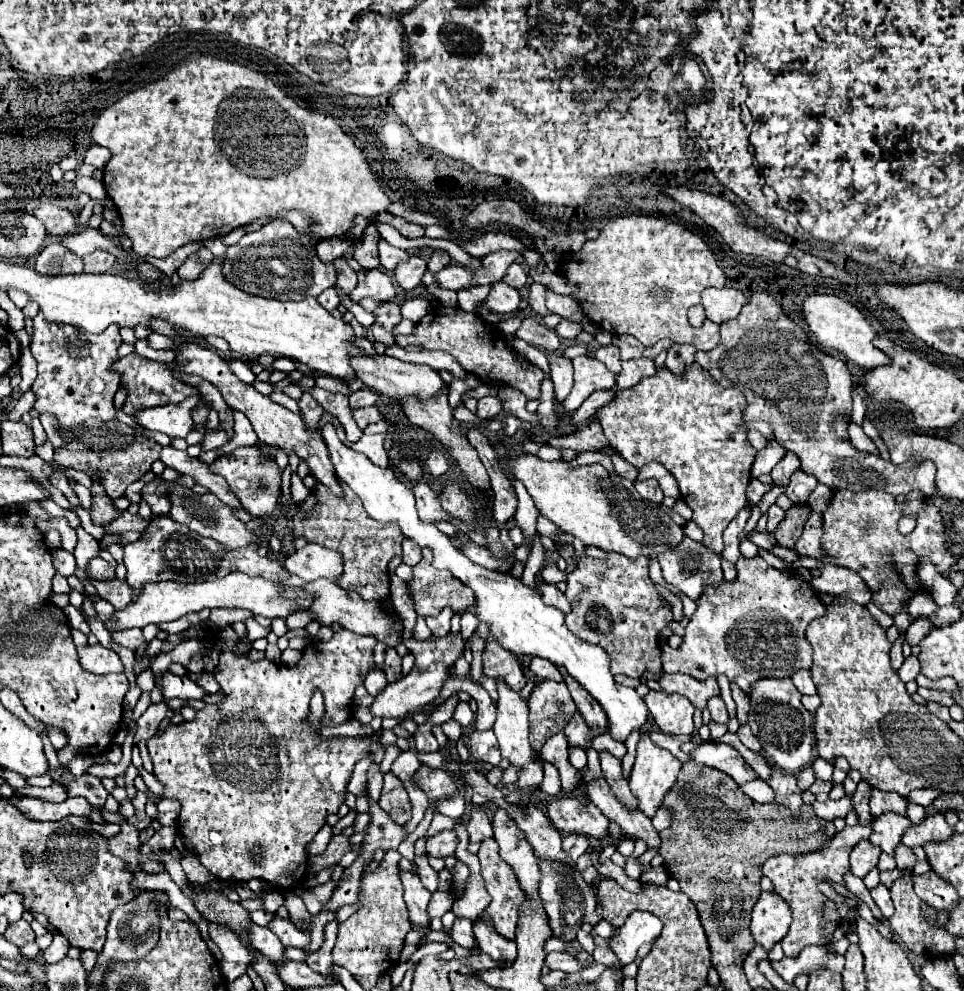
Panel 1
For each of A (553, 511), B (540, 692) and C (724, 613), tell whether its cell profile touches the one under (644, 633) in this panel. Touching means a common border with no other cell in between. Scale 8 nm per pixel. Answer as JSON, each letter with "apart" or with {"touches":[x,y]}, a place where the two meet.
{"A":{"touches":[627,557]},"B":"apart","C":{"touches":[660,656]}}

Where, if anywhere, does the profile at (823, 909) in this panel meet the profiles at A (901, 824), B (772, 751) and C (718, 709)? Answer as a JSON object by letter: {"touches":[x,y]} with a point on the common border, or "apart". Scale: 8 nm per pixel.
{"A":{"touches":[871,831]},"B":"apart","C":"apart"}

